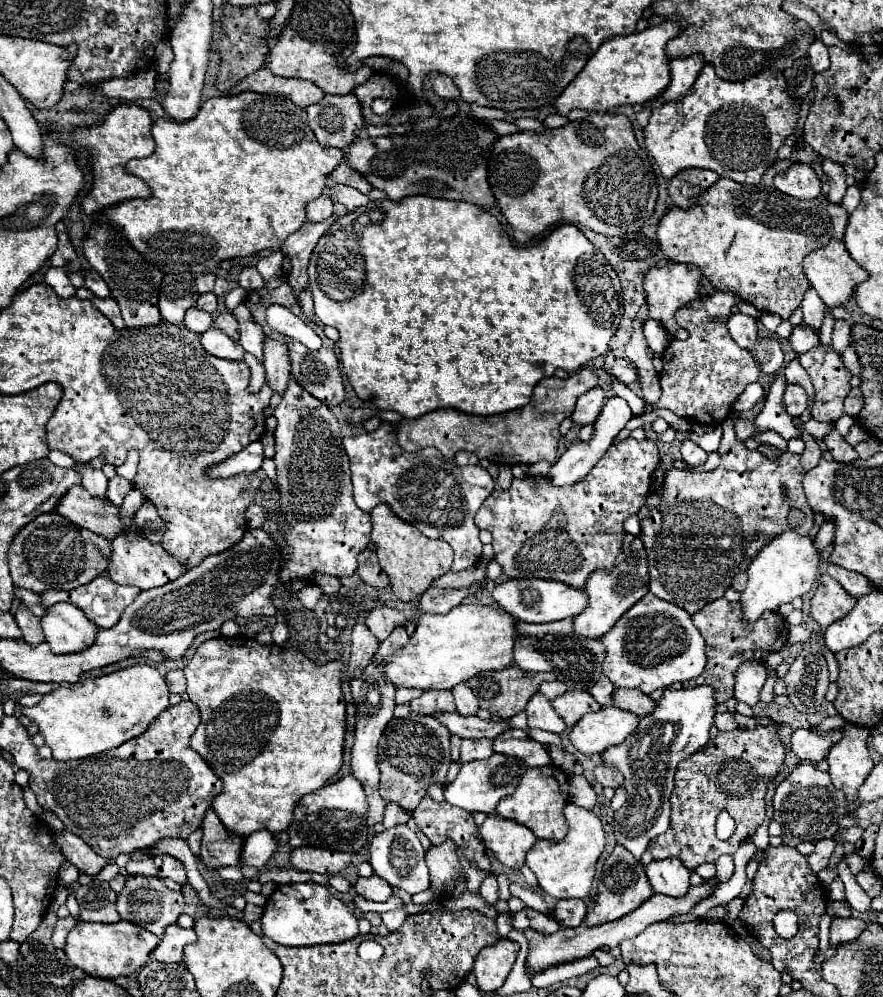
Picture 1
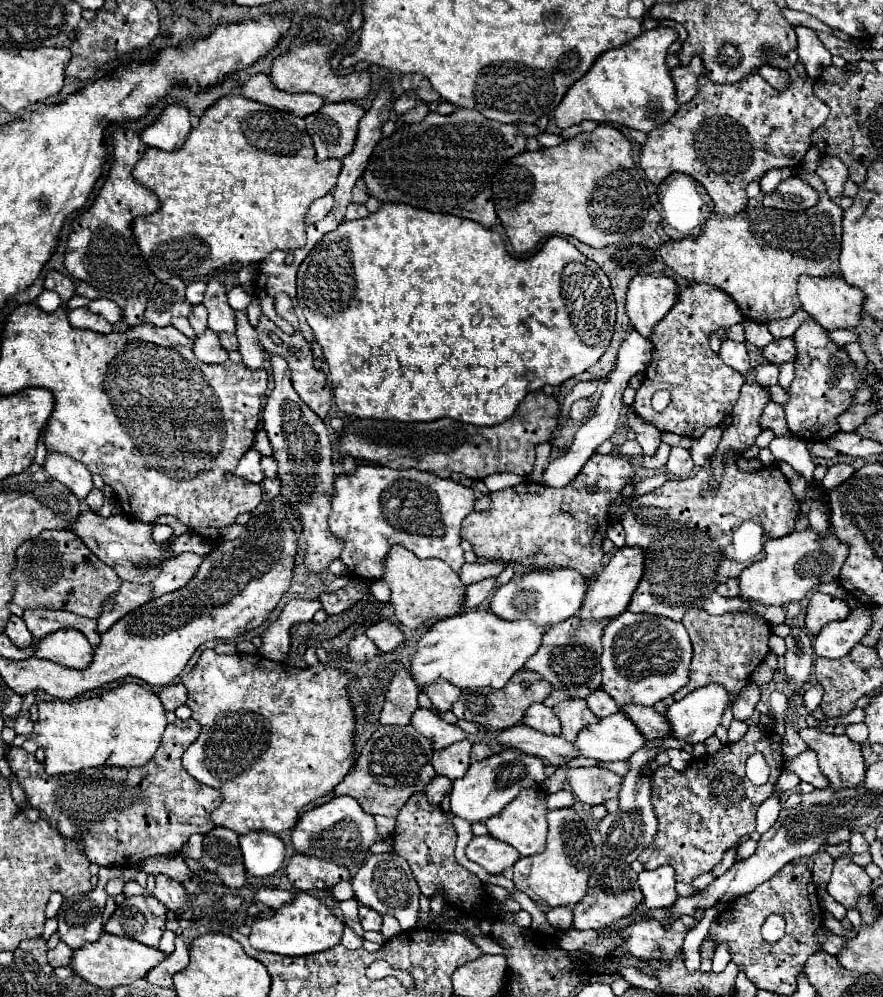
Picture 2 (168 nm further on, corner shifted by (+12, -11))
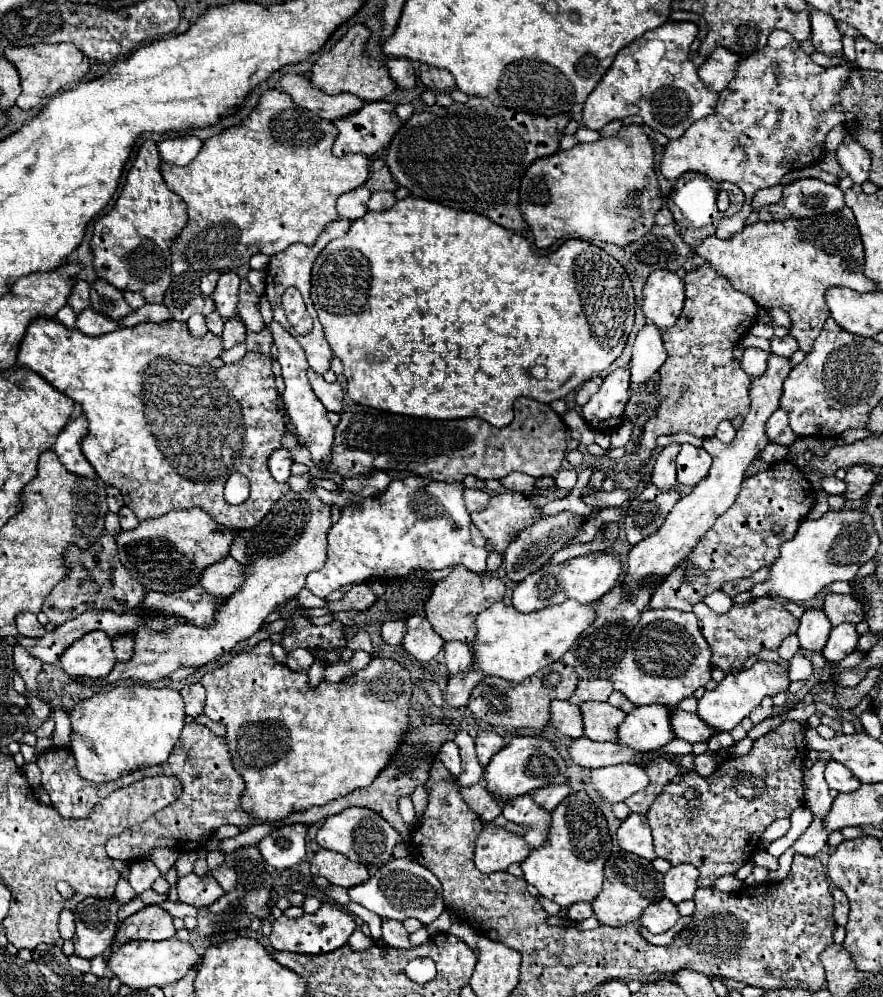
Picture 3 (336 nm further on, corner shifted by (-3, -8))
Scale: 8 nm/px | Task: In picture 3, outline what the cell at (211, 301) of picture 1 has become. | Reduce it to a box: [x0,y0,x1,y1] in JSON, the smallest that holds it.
[205,310,225,334]

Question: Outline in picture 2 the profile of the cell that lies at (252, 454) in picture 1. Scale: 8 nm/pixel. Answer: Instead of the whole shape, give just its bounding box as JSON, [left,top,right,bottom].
[236,449,264,483]

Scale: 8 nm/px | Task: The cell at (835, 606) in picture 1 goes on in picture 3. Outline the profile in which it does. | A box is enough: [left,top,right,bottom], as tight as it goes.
[823,594,863,626]

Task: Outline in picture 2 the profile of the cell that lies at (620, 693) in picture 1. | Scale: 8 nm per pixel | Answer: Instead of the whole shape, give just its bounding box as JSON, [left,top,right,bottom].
[622,705,672,741]

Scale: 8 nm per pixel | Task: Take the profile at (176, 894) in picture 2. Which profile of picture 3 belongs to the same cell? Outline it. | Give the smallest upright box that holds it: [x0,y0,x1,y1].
[175,874,225,908]

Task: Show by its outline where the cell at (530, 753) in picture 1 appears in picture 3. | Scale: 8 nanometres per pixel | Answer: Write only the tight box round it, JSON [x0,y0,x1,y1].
[475,730,505,766]

